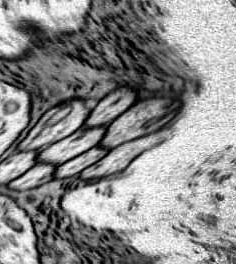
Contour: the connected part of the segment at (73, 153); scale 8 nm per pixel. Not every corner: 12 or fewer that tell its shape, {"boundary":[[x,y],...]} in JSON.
{"boundary":[[105,127],[77,129],[45,147],[37,161],[63,165],[99,145]]}

